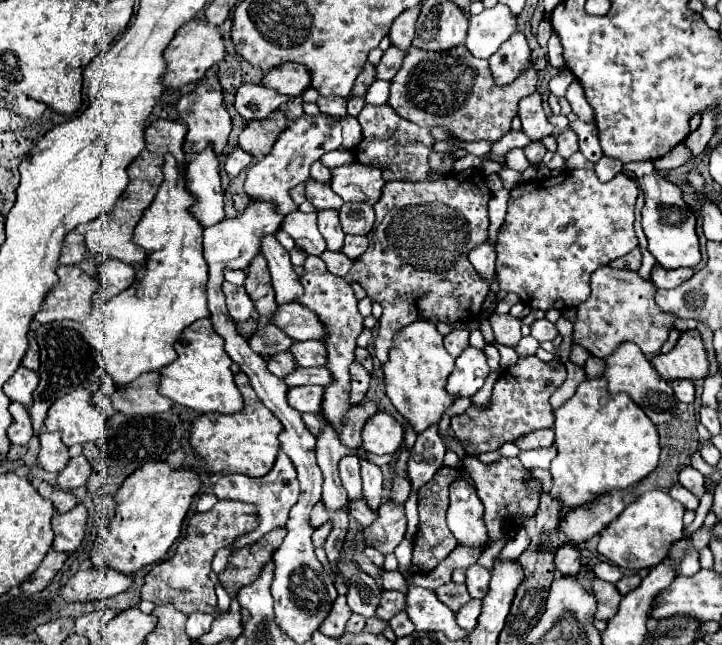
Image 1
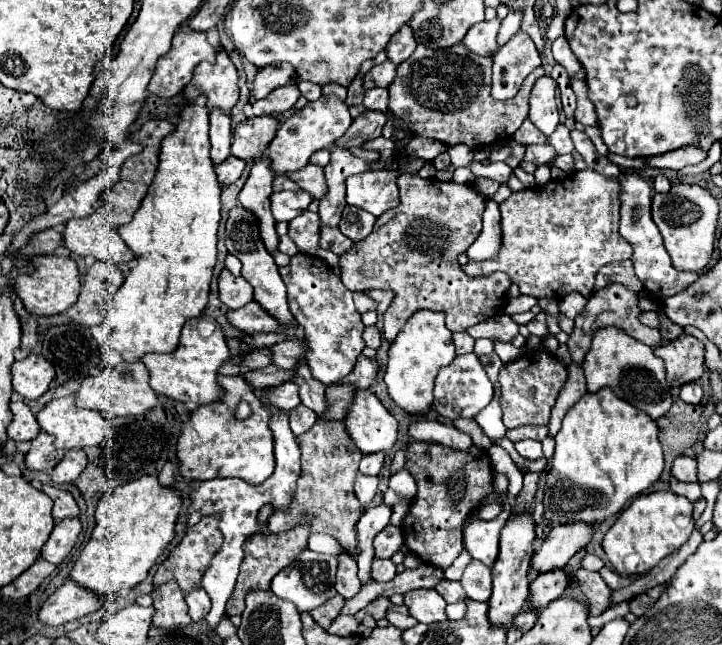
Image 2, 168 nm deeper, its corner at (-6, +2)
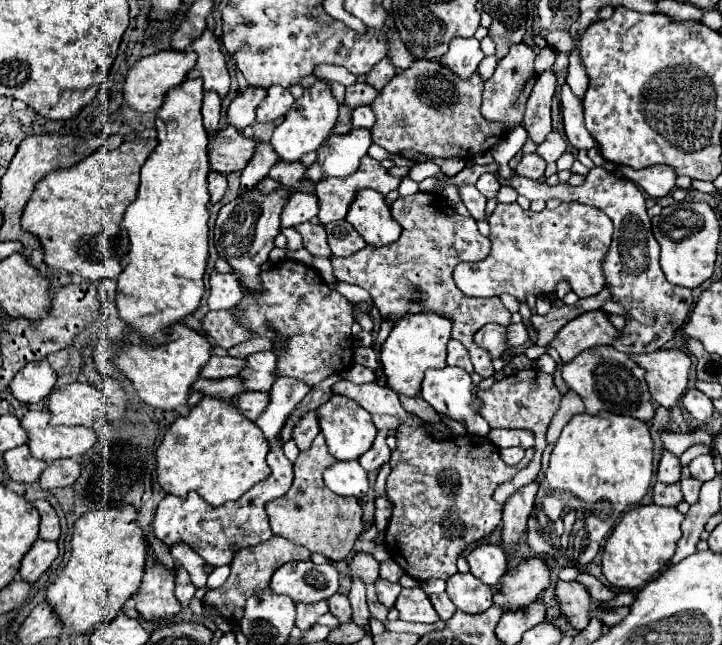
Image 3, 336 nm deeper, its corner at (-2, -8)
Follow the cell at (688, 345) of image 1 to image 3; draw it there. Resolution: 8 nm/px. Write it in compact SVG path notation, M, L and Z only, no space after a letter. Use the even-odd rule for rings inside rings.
M661 348L651 354L633 356L633 360L647 370L645 380L653 400L665 408L673 408L687 392L691 358L677 348Z

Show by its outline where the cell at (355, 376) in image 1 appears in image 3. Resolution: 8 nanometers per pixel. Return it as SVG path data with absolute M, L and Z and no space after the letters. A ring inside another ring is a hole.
M317 410L313 412L307 412L299 422L297 426L293 428L293 440L297 442L299 450L307 450L313 442L313 438L321 432L319 424L317 424Z

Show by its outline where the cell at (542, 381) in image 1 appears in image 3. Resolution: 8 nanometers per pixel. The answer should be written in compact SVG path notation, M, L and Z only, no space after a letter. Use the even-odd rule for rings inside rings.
M537 368L517 370L511 376L497 380L489 390L477 390L477 398L481 400L481 416L489 422L489 428L510 428L531 430L537 438L537 462L541 452L545 450L545 434L553 414L559 408L561 392L553 384L553 376L545 374Z

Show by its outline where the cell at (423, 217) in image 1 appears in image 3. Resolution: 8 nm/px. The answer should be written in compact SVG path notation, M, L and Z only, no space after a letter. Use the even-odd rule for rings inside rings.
M415 192L405 198L397 198L391 204L393 218L401 224L403 232L399 240L393 244L387 244L385 248L361 248L353 256L345 258L331 258L333 262L333 274L337 280L355 284L365 288L375 306L381 312L383 320L391 320L393 324L407 316L417 312L435 312L439 316L445 316L453 322L451 336L459 340L471 354L471 362L475 366L475 372L483 378L489 378L495 370L491 364L491 356L473 344L473 334L489 324L511 324L511 312L501 304L497 296L493 298L469 298L465 296L453 282L451 274L453 268L459 262L473 262L483 260L489 250L491 242L479 234L477 222L471 216L457 214L451 206L445 204L445 198L441 194L427 194L427 192Z

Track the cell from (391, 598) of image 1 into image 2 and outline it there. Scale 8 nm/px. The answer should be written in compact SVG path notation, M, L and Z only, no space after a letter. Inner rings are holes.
M377 598L377 600L373 600L371 604L367 604L361 612L357 612L355 618L357 618L357 622L363 622L363 618L365 618L367 614L371 614L375 620L381 620L381 618L385 618L387 606L389 606L389 598Z

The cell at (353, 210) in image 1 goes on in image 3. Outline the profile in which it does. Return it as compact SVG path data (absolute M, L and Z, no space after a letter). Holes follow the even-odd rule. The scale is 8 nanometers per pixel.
M337 220L325 226L329 236L329 246L333 250L333 256L351 256L357 250L365 248L365 240L357 236L357 232L351 228L347 220Z

